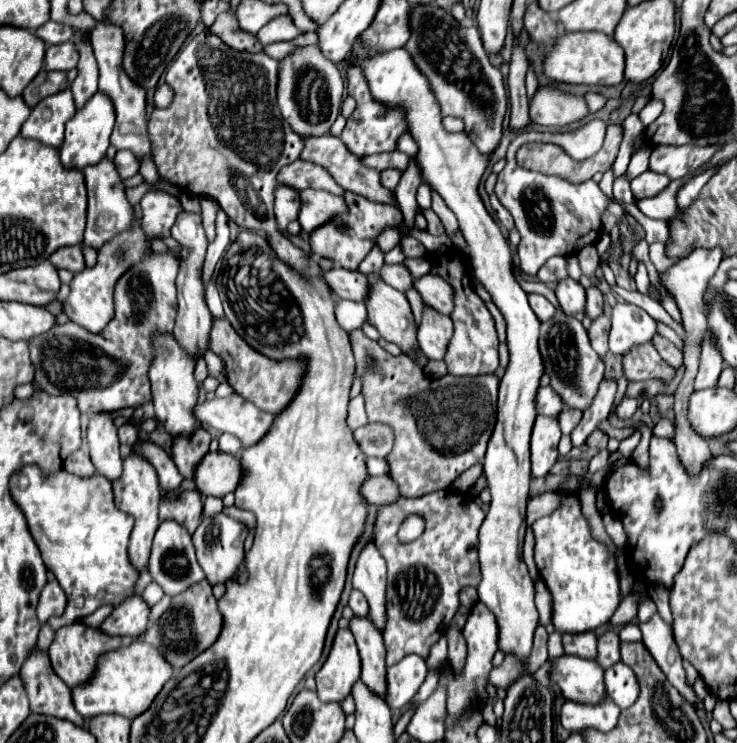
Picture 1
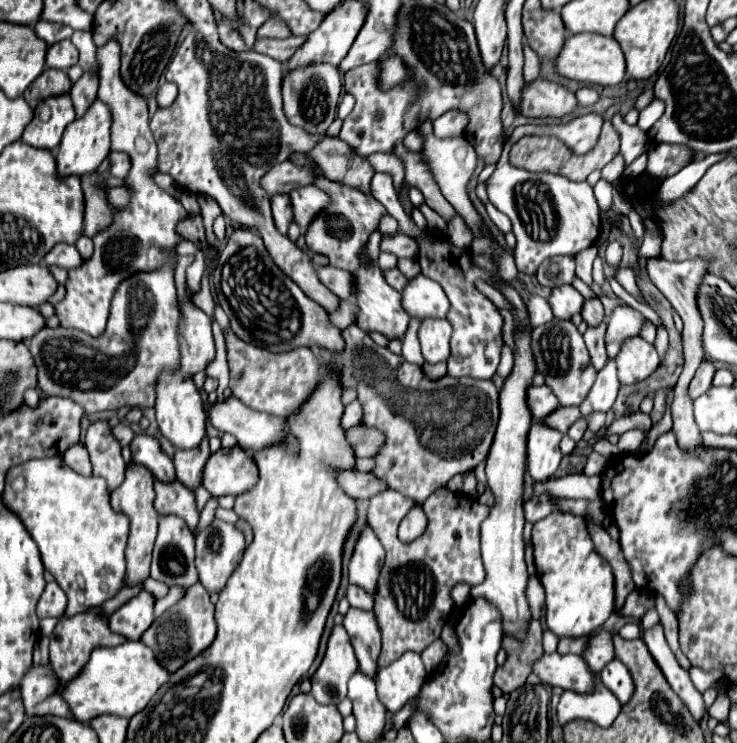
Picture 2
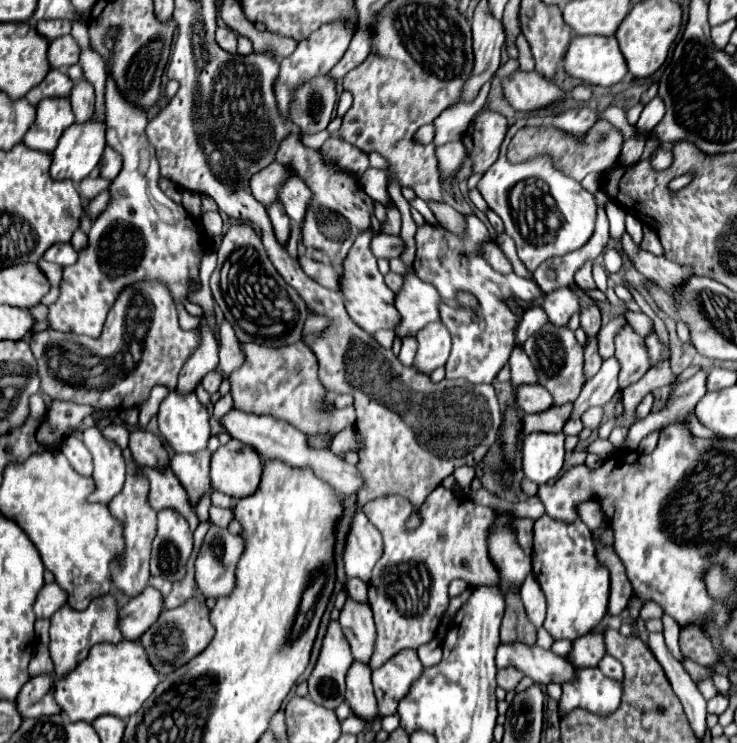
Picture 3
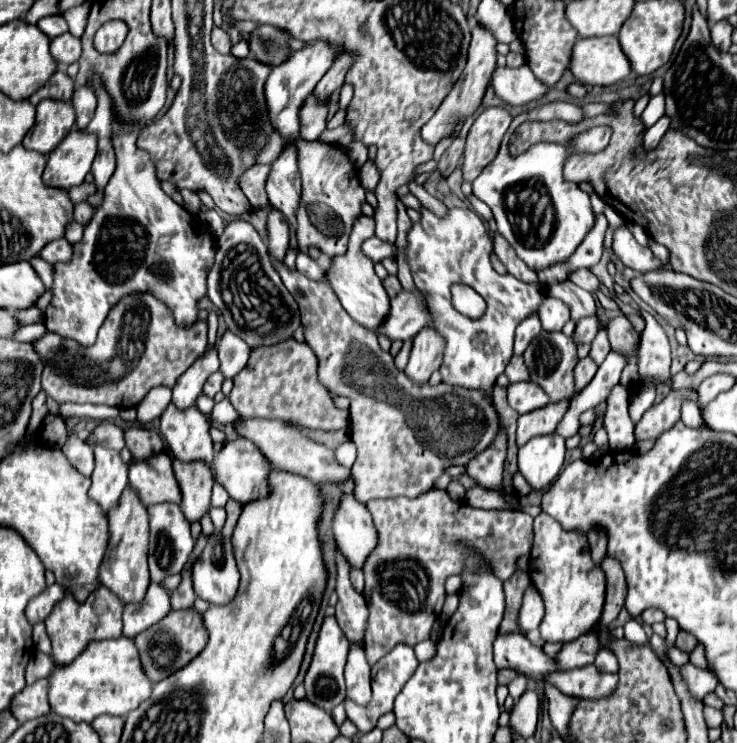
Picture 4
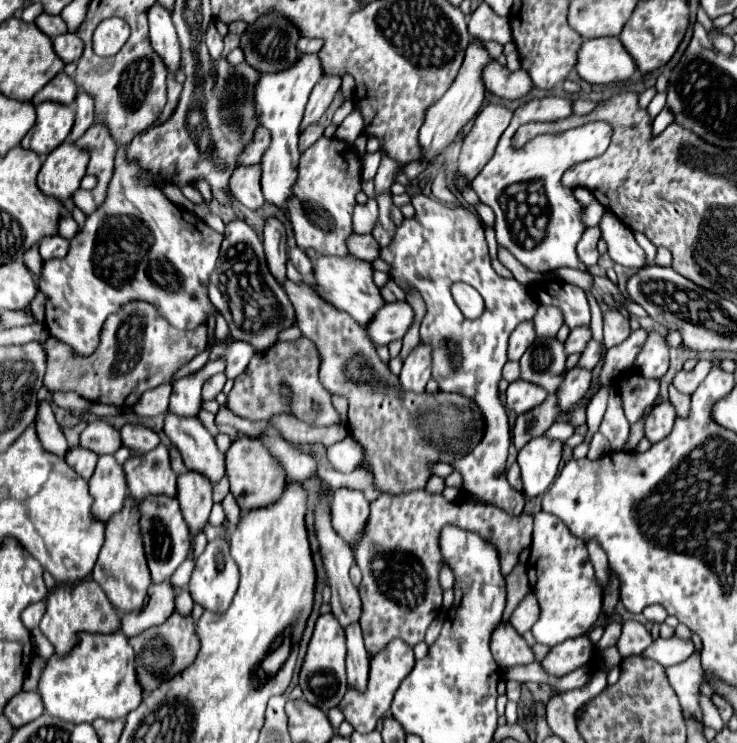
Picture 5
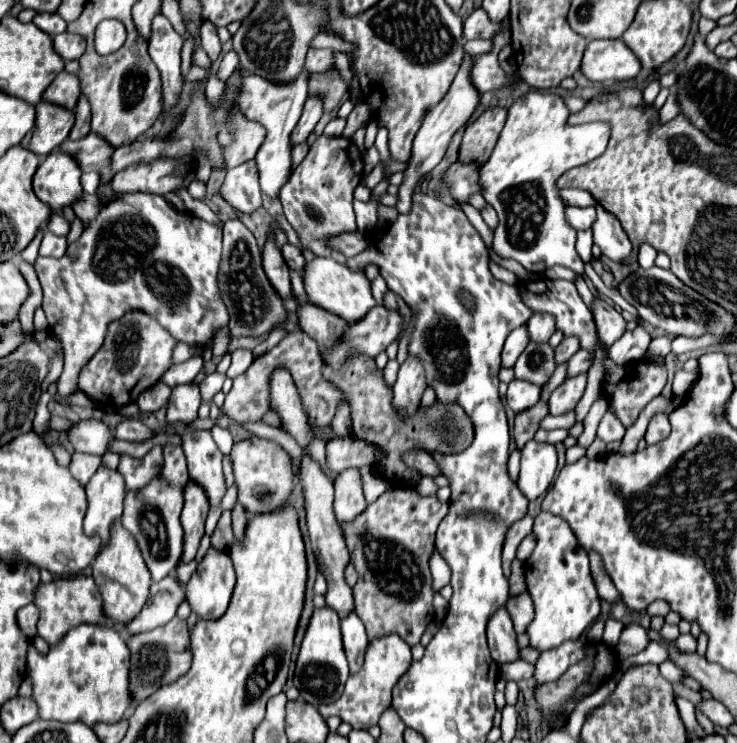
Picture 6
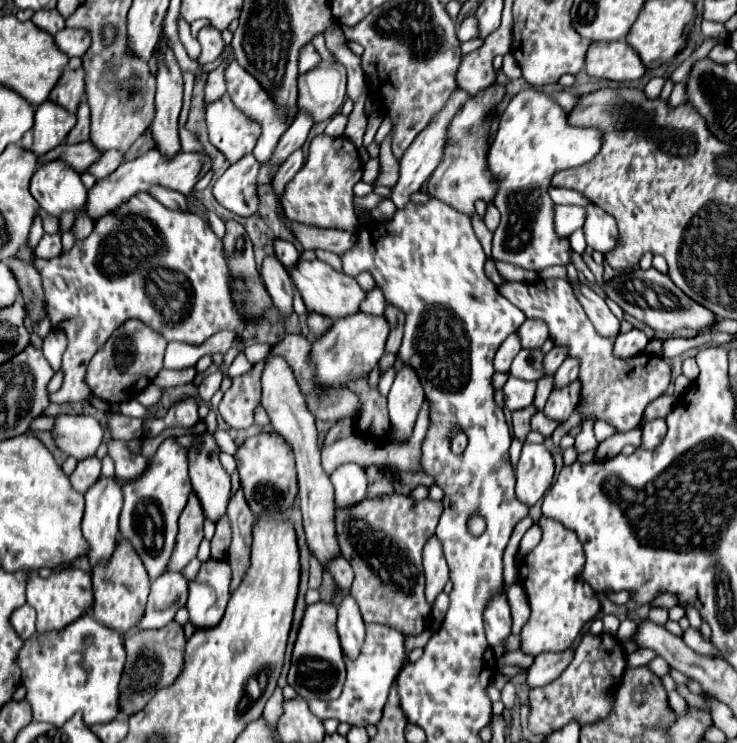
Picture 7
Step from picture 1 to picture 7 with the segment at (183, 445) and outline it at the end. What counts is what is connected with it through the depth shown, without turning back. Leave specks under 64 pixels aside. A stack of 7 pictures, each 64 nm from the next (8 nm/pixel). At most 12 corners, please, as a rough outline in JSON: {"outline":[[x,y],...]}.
{"outline":[[196,494],[180,516],[168,570],[196,558],[204,538],[204,510]]}

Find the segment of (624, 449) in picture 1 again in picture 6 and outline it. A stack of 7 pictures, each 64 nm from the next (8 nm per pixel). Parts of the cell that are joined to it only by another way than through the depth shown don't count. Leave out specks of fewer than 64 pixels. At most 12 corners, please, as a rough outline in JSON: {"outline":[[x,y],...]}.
{"outline":[[654,414],[646,442],[656,444],[670,434],[668,414]]}

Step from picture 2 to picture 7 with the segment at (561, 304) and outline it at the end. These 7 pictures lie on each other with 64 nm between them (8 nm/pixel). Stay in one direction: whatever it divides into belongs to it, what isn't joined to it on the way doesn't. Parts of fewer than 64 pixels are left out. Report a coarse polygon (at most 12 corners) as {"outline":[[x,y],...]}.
{"outline":[[542,320],[518,328],[522,348],[540,348],[548,340]]}

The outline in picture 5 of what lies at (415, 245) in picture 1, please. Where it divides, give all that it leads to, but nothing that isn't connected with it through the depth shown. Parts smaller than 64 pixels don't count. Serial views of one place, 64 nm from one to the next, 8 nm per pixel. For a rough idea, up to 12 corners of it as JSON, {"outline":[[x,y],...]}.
{"outline":[[352,234],[348,252],[374,262],[382,246],[372,234]]}

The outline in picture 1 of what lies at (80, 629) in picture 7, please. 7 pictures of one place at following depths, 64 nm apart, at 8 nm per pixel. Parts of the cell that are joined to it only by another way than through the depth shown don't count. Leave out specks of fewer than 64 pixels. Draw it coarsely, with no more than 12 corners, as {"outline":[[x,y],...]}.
{"outline":[[144,640],[104,654],[72,690],[90,720],[146,712],[174,668]]}

